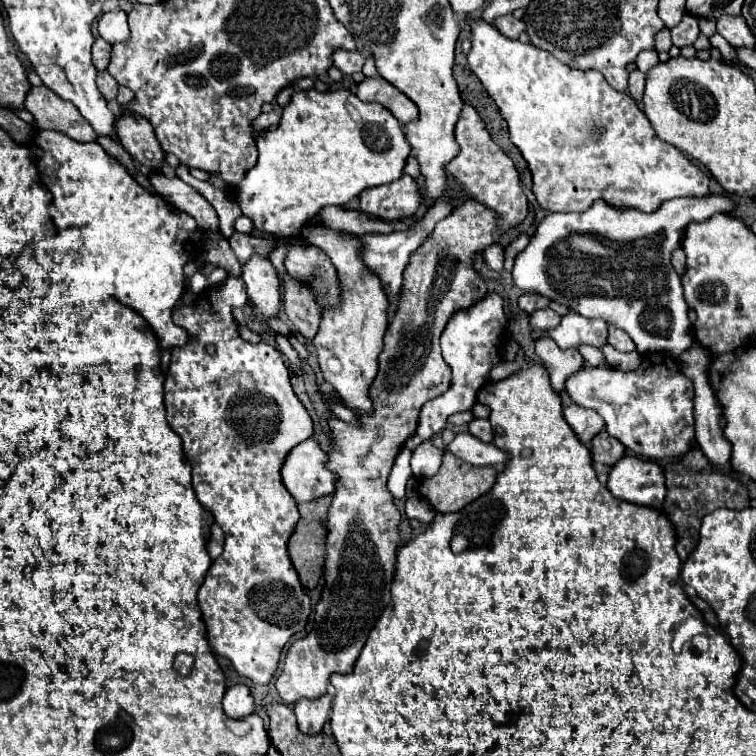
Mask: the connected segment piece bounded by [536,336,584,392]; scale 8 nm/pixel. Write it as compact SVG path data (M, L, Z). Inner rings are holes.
M550 336L536 340L536 356L542 360L550 376L550 384L556 392L562 392L566 378L578 372L584 364L584 358L578 350L562 350Z

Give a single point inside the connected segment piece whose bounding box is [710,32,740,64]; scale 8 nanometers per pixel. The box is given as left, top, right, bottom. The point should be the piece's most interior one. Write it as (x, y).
(716, 40)

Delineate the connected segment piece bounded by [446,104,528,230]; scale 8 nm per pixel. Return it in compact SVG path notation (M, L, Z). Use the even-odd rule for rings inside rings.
M468 104L464 106L460 120L456 124L456 142L460 144L460 154L458 154L458 158L454 158L450 162L450 166L446 166L446 170L452 172L452 176L458 180L458 184L462 186L466 196L496 210L500 214L500 218L498 218L500 230L508 230L510 226L522 222L528 214L528 200L520 188L520 180L518 180L514 162L498 148L498 144L494 144L482 118Z

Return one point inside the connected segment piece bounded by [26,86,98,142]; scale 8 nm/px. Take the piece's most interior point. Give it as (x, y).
(51, 112)

